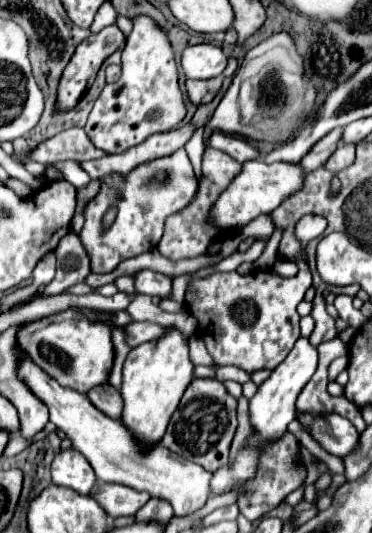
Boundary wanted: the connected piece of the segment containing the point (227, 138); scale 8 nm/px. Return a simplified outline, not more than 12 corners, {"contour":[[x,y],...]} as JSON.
{"contour":[[212,132],[208,146],[230,154],[240,164],[258,158],[240,136]]}

